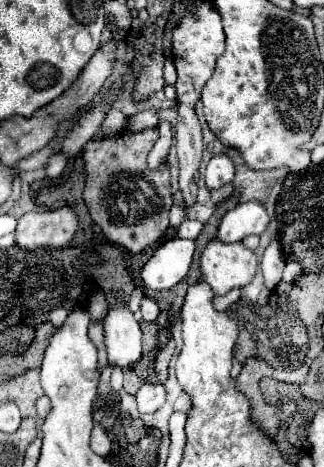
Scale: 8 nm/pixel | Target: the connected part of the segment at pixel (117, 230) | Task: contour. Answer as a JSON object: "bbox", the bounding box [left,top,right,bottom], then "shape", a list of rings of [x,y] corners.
{"bbox":[83,127,173,255],"shape":[[[157,127],[141,133],[123,131],[107,139],[89,141],[83,147],[87,169],[83,201],[89,215],[111,243],[125,247],[131,255],[157,245],[169,229],[169,209],[173,205],[169,167],[159,171],[147,169],[147,155],[157,137]]]}

